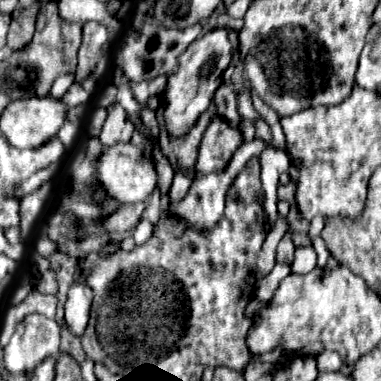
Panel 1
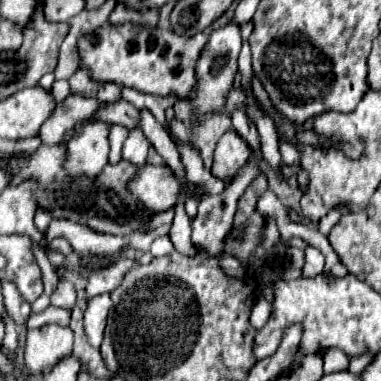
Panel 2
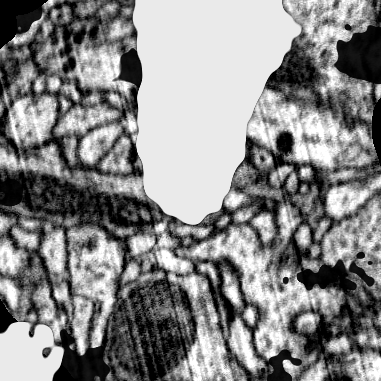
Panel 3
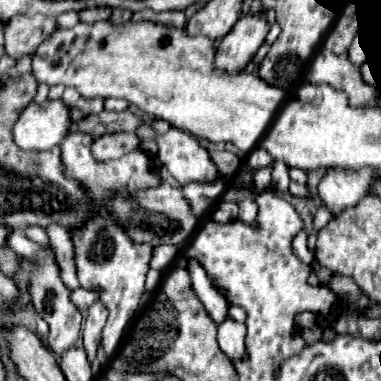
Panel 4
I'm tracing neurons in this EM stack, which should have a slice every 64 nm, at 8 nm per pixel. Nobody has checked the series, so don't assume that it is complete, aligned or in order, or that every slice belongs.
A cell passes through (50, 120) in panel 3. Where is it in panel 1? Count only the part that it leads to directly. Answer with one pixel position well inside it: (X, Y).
(28, 123)

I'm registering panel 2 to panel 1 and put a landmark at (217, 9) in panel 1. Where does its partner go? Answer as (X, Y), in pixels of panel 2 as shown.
(225, 13)

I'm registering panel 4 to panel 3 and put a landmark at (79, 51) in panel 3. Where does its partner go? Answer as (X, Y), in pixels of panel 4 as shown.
(87, 56)

